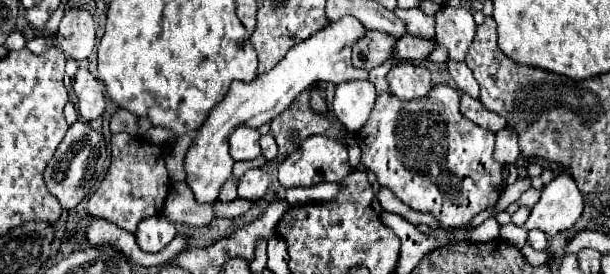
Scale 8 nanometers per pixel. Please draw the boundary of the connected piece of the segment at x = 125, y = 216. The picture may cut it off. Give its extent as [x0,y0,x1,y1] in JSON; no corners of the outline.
[89,133,169,234]

